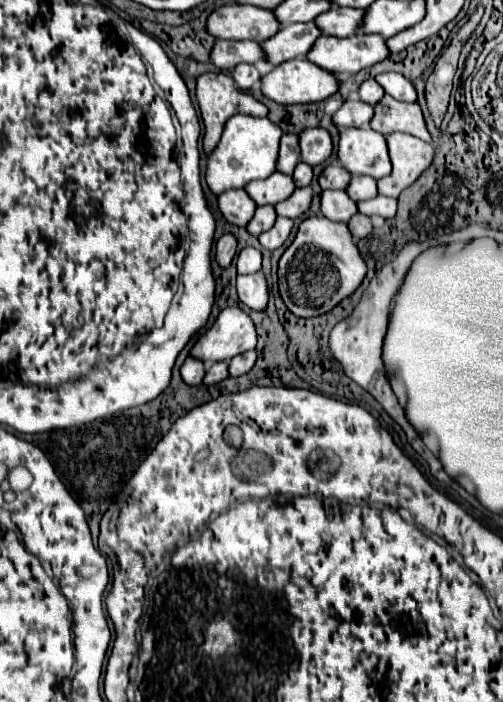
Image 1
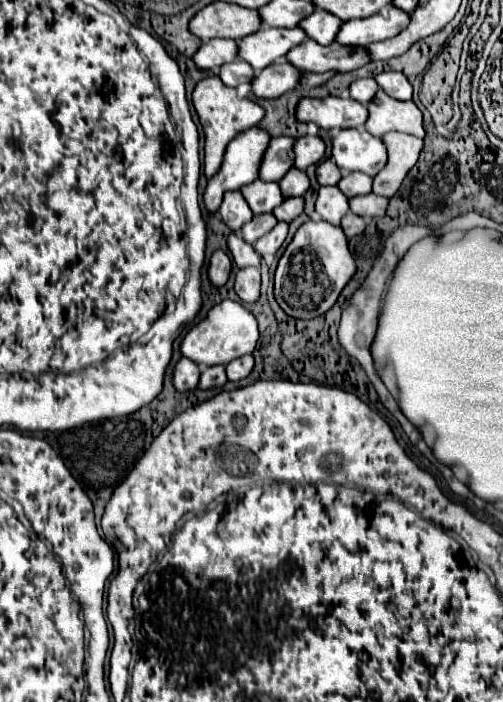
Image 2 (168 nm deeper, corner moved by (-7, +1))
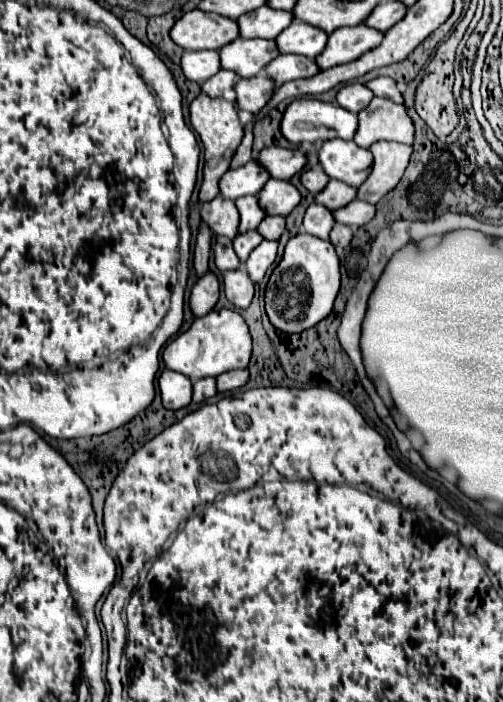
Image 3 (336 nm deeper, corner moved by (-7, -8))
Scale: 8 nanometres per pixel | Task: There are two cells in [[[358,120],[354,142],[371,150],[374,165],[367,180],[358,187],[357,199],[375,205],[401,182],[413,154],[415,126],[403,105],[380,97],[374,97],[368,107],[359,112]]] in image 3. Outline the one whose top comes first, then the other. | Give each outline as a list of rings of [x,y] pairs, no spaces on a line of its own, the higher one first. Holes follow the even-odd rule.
[[[374,97],[368,107],[359,112],[358,120],[353,139],[362,148],[369,149],[379,141],[414,145],[414,121],[403,105],[393,103],[388,98]]]
[[[379,141],[369,149],[374,155],[374,165],[367,180],[358,187],[357,199],[375,205],[401,182],[412,158],[413,146]]]

